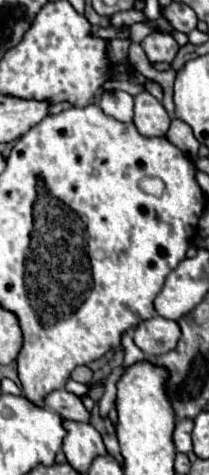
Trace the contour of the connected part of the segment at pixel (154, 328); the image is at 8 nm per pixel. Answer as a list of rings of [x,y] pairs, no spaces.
[[[153,316],[149,320],[143,320],[133,334],[135,344],[147,354],[147,356],[161,356],[167,354],[177,346],[181,338],[181,328],[177,322],[167,320],[163,316]]]

